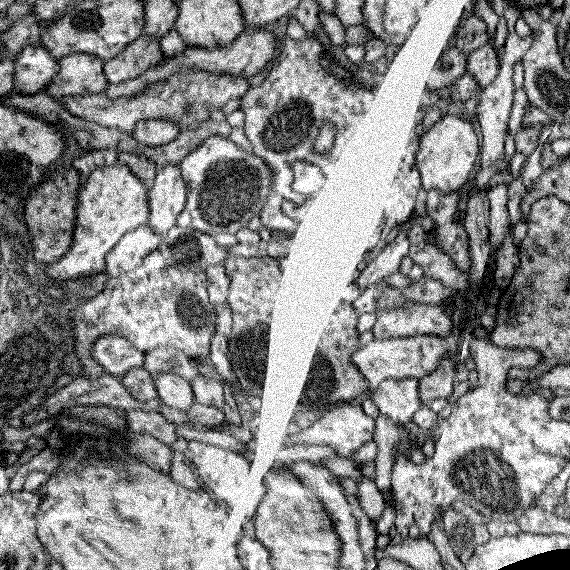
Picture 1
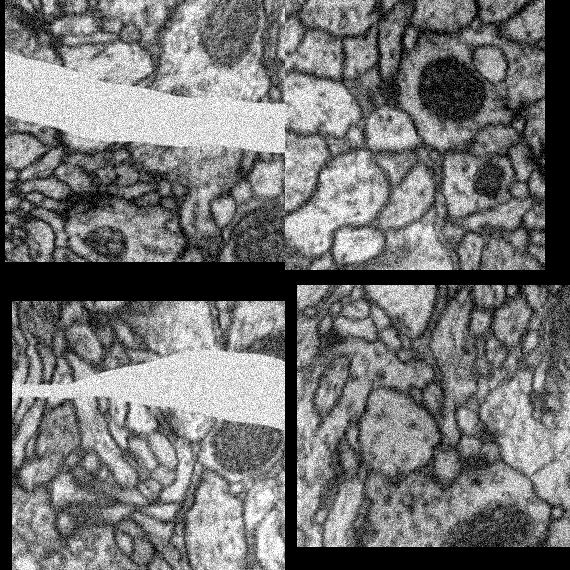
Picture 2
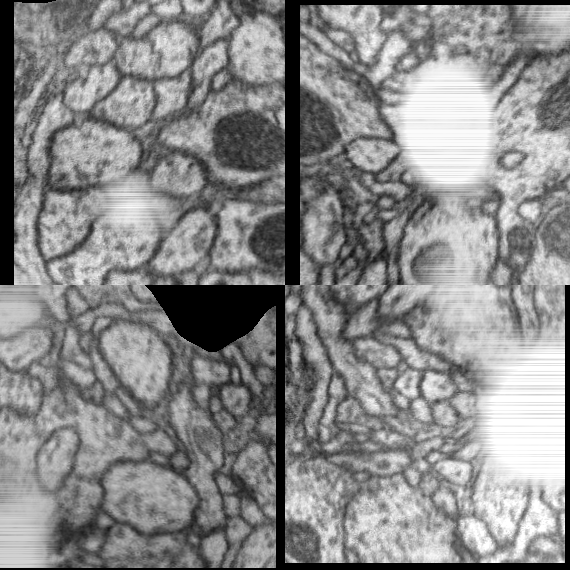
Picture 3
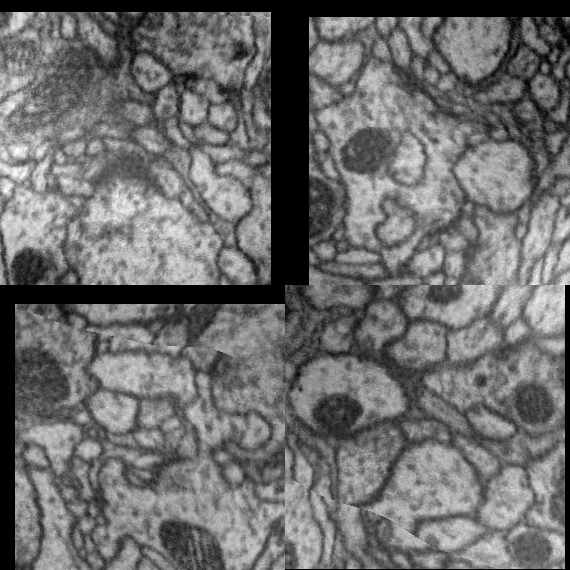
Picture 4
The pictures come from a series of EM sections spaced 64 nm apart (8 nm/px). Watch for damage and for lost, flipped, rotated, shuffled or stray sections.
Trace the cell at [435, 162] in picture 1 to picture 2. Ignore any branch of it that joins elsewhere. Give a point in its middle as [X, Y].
[396, 434]

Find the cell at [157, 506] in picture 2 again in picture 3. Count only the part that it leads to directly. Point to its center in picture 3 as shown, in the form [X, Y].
[467, 453]

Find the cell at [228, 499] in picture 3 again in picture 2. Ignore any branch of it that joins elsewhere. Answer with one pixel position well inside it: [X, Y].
[469, 446]

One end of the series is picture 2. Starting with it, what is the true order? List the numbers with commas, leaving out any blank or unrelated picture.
2, 3, 4, 1

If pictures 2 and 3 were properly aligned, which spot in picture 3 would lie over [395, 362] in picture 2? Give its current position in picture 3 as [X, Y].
[133, 437]

